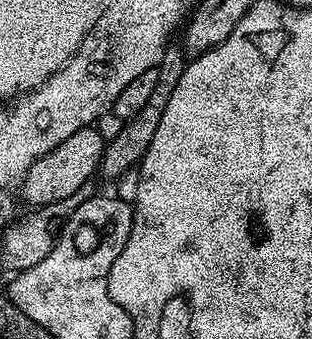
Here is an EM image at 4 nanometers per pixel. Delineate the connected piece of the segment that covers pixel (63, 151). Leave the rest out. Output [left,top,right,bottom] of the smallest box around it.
[22,126,107,206]

